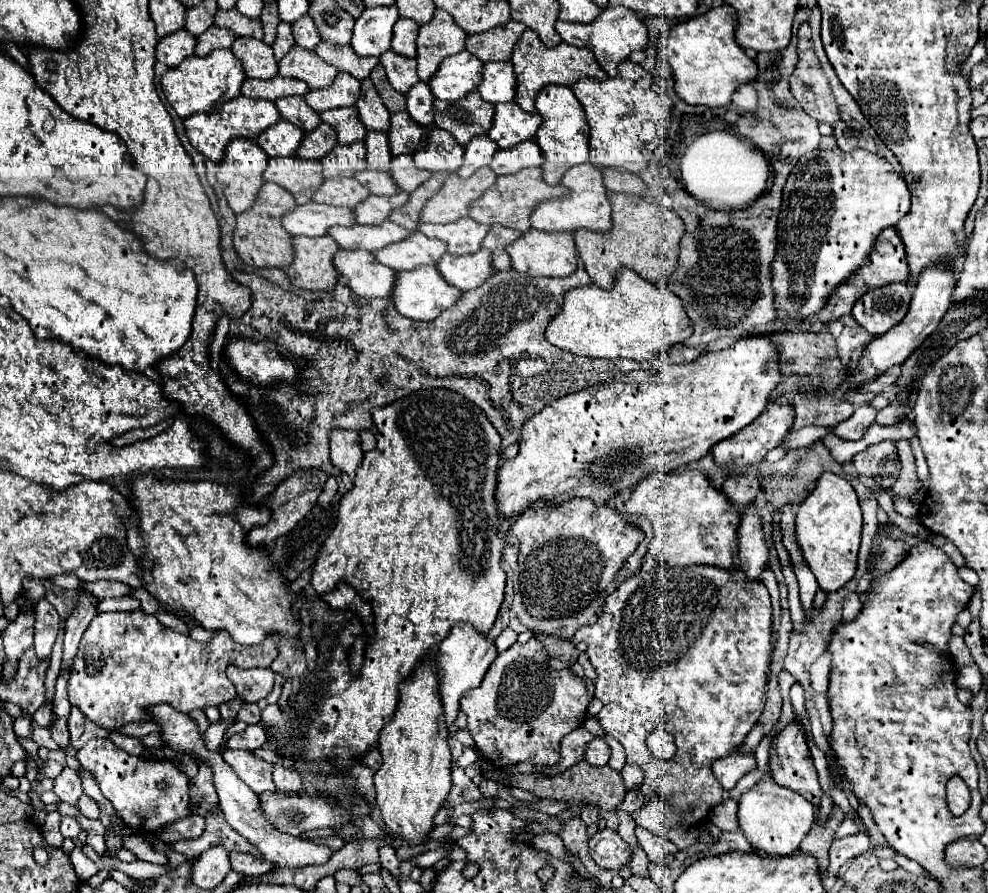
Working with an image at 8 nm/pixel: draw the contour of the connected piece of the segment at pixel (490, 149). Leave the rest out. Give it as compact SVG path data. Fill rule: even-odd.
M488 135L474 137L464 149L464 163L458 169L458 175L460 177L470 177L476 169L488 165L490 157L496 153L496 149L498 147L494 145L494 141L490 141Z

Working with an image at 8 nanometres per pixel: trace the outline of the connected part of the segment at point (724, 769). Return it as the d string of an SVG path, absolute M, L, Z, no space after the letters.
M736 749L730 757L722 757L722 759L714 761L714 765L712 765L714 777L720 781L720 785L726 791L730 791L736 785L736 781L740 781L740 777L752 769L756 769L754 755L742 755L740 749Z

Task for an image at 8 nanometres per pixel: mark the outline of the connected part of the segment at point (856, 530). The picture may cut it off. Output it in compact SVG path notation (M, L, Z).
M830 471L822 473L814 491L800 505L796 517L798 545L802 549L806 565L814 573L822 591L832 593L844 587L854 577L858 565L860 533L862 533L862 511L854 487L846 479Z

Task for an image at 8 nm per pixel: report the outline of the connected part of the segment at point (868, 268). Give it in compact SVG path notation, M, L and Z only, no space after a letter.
M894 227L890 229L884 229L878 239L874 241L874 249L872 253L868 255L868 259L838 287L830 293L824 309L820 309L816 315L814 315L814 321L820 321L820 323L828 323L828 321L834 321L834 319L840 319L844 315L850 315L854 303L870 289L878 289L886 283L892 283L892 281L906 281L908 279L908 265L906 265L906 251L904 251L904 245L896 233Z

